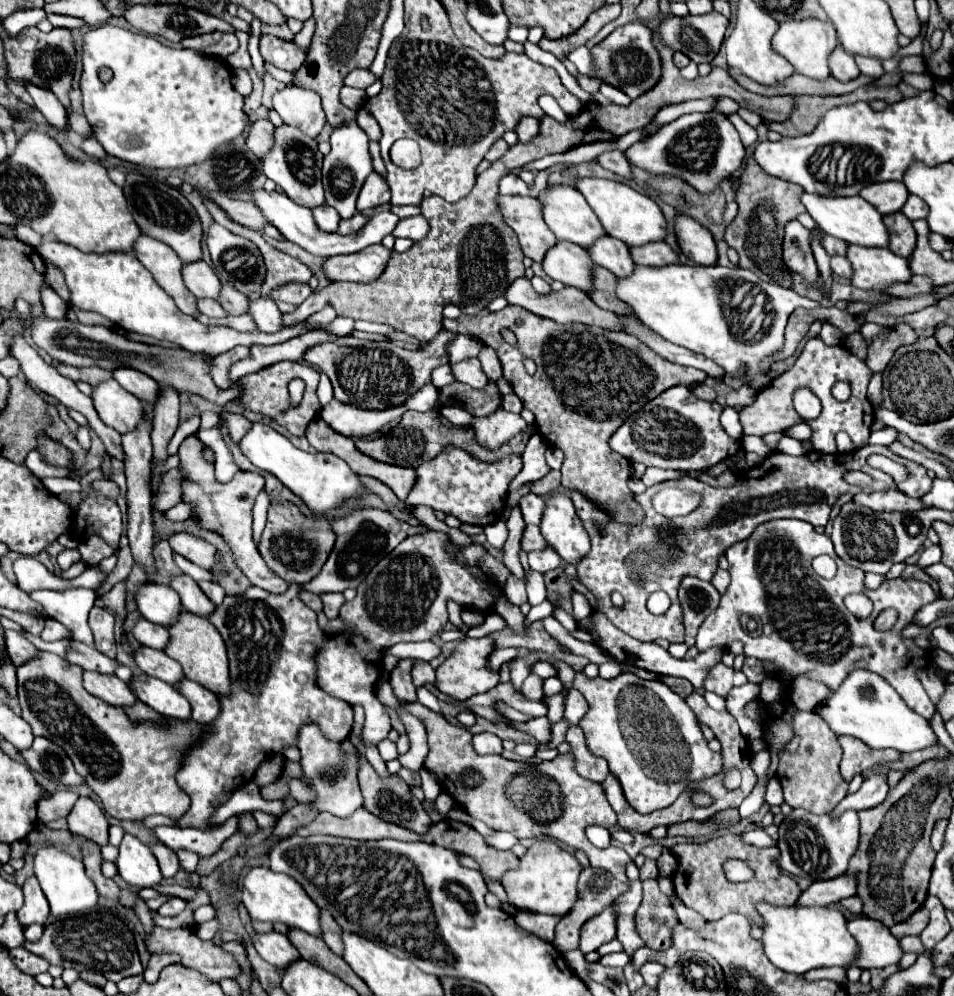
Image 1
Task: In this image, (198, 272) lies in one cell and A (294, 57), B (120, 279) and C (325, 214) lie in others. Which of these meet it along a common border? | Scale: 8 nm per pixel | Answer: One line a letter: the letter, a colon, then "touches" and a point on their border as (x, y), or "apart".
A: apart
B: apart
C: apart

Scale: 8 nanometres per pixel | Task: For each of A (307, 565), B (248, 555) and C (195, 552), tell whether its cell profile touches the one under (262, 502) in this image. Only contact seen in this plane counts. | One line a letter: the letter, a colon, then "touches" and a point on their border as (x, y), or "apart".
A: touches (264, 524)
B: touches (251, 517)
C: apart

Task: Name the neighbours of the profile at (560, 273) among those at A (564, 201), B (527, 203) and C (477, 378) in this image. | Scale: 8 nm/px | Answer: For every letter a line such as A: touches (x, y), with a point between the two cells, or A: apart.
A: touches (573, 242)
B: touches (548, 250)
C: apart

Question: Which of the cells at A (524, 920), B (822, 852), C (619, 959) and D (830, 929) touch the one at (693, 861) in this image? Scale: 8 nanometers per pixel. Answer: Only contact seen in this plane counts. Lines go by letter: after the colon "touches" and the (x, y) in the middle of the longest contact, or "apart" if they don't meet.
A: apart
B: touches (778, 865)
C: apart
D: touches (768, 903)

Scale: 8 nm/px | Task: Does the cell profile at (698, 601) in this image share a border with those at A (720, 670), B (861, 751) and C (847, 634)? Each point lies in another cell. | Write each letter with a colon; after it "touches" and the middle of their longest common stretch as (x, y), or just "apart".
A: apart
B: apart
C: touches (706, 617)

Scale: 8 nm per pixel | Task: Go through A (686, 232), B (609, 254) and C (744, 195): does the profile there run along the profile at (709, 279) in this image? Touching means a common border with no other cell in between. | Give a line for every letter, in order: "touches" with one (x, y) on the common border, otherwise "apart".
A: touches (706, 265)
B: touches (627, 275)
C: touches (762, 279)

